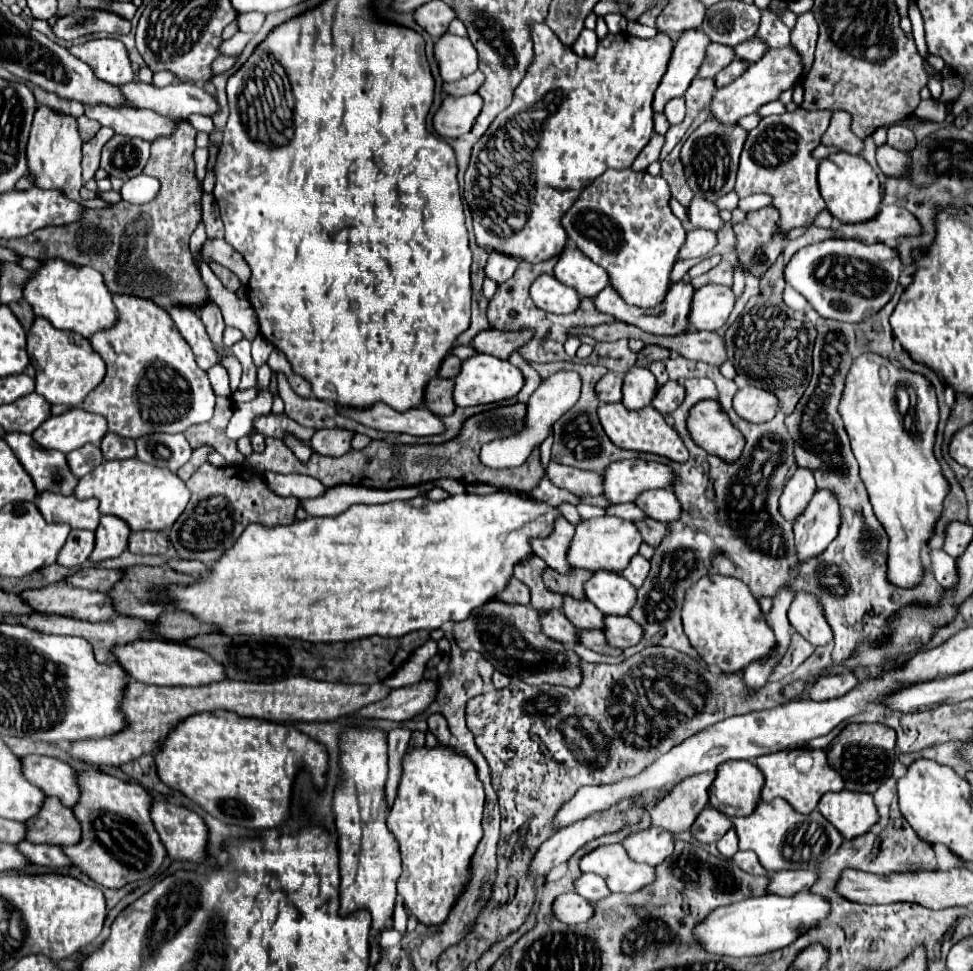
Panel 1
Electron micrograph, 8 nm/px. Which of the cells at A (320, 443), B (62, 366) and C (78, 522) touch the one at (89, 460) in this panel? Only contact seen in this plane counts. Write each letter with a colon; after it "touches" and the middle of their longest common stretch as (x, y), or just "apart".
A: apart
B: apart
C: apart

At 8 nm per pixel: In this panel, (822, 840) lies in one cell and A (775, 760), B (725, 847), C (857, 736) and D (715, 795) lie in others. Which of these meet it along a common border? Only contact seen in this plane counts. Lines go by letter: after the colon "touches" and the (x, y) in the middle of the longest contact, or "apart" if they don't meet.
A: touches (789, 804)
B: touches (736, 837)
C: apart
D: touches (746, 815)

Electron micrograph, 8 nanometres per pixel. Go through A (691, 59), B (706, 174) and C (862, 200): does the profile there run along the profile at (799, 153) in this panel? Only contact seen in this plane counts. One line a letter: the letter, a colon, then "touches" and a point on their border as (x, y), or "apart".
A: apart
B: touches (739, 160)
C: touches (818, 185)

